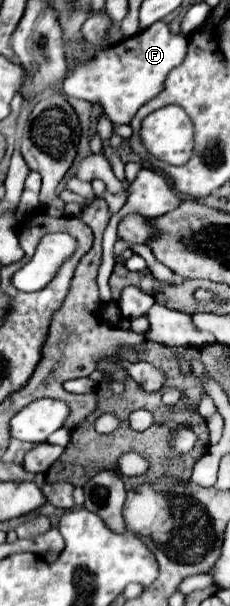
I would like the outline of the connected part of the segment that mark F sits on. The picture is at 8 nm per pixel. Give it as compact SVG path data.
M157 22L131 38L99 50L89 62L77 66L73 74L65 78L65 94L99 104L105 118L115 126L129 124L137 110L165 88L167 74L183 62L185 54L187 38L171 34L165 22Z

